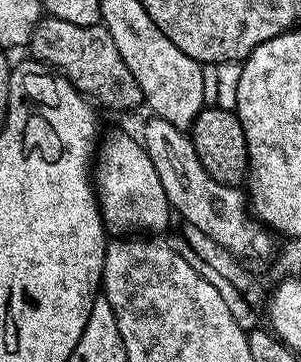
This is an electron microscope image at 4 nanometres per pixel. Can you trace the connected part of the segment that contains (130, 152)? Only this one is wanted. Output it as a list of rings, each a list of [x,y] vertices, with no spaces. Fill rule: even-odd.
[[[113,133],[100,142],[95,154],[95,192],[97,204],[101,207],[101,217],[105,220],[108,232],[113,235],[161,235],[169,225],[171,210],[167,191],[163,191],[163,183],[159,183],[159,171],[155,171],[155,163],[151,163],[151,155],[147,155],[144,145],[136,136],[129,133]]]

